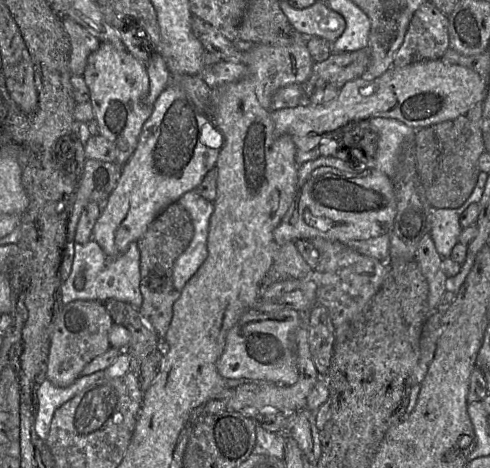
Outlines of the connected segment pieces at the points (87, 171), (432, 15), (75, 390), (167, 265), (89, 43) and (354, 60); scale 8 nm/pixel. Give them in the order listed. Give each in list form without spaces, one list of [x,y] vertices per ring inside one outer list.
[[[85,160],[75,192],[72,209],[68,217],[66,246],[60,266],[62,283],[67,280],[72,269],[75,231],[83,209],[90,202],[103,205],[116,187],[121,172],[122,167],[115,161]]]
[[[430,1],[424,2],[414,13],[403,43],[397,50],[393,66],[441,59],[449,48],[448,16]]]
[[[94,372],[80,376],[67,387],[57,387],[46,378],[38,389],[37,435],[42,440],[46,440],[56,409],[101,378],[103,378],[102,373]]]
[[[176,201],[167,206],[136,241],[140,252],[140,292],[143,302],[138,309],[144,322],[155,332],[160,343],[169,328],[173,305],[180,296],[172,281],[173,266],[185,251],[194,235],[188,212]]]
[[[64,18],[61,21],[71,44],[70,72],[72,75],[82,76],[89,55],[99,48],[101,41],[73,19]]]
[[[368,49],[332,53],[326,60],[314,63],[310,77],[301,84],[305,97],[331,84],[341,88],[345,83],[361,77],[370,62]]]

